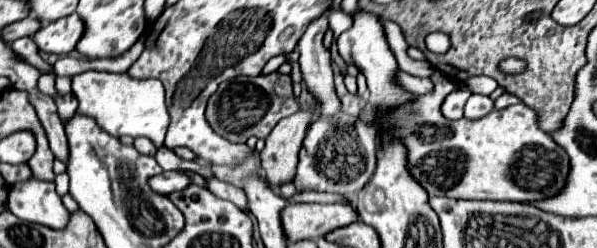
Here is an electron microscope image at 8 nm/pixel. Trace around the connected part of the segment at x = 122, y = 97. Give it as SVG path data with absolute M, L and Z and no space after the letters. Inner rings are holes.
M89 70L73 76L73 92L79 100L79 114L87 114L103 126L111 136L147 136L155 142L155 146L163 146L163 138L169 126L169 112L165 104L163 84L155 78L137 80L127 72L113 73Z

